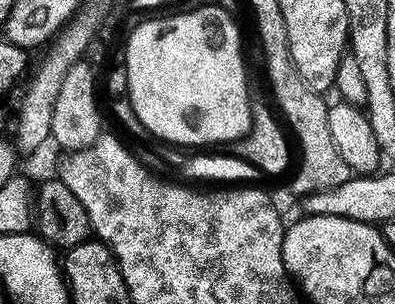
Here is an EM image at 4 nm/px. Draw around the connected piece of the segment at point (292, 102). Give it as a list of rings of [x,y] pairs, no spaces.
[[[286,27],[277,33],[276,40],[280,45],[273,43],[270,37],[272,35],[269,32],[261,32],[259,36],[261,36],[260,45],[264,48],[264,65],[269,69],[268,81],[272,84],[273,95],[276,96],[275,108],[279,110],[282,117],[282,112],[284,112],[283,120],[286,122],[295,144],[296,141],[300,144],[300,166],[297,167],[296,174],[294,174],[295,169],[291,174],[293,191],[297,195],[303,195],[319,189],[333,189],[338,187],[338,183],[346,183],[346,179],[350,179],[354,174],[352,169],[343,162],[338,147],[331,138],[330,126],[327,122],[329,102],[324,102],[319,97],[321,94],[310,88],[297,73],[287,46]]]

